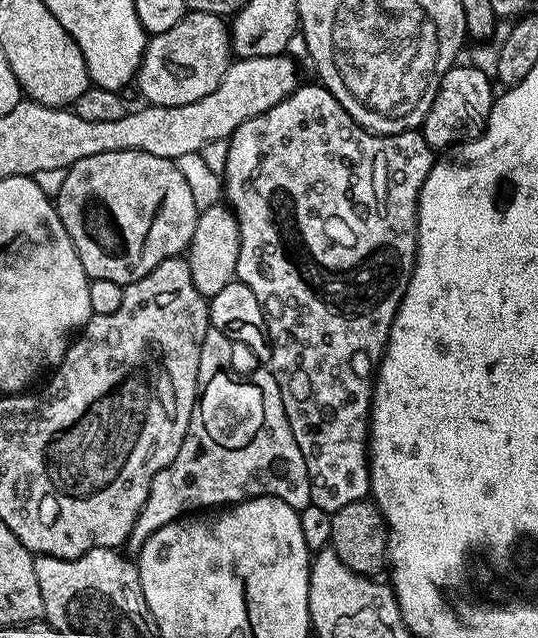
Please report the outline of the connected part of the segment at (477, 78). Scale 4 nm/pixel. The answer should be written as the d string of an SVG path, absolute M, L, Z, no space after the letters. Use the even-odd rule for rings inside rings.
M455 63L444 75L436 99L420 130L430 148L435 151L449 150L467 139L481 137L490 117L490 108L494 106L496 89L490 86L491 74L480 71L473 63L462 64Z

